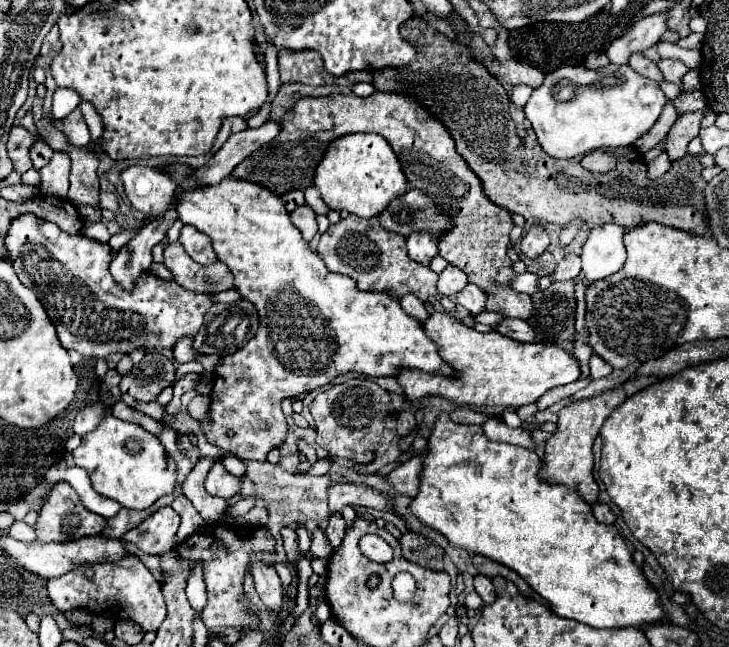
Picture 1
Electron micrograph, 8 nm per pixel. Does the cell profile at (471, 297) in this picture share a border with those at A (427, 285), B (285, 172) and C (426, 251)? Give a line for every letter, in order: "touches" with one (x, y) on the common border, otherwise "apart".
A: apart
B: touches (481, 289)
C: apart

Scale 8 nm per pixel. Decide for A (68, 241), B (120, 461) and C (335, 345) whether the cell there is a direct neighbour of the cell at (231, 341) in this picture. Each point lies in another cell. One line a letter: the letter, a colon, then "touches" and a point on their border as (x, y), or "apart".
A: touches (203, 319)
B: apart
C: touches (254, 333)

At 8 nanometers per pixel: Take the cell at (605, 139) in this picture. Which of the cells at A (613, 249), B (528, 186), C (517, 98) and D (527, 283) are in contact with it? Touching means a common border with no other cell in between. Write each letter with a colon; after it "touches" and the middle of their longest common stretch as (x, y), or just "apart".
A: apart
B: touches (541, 146)
C: touches (528, 98)
D: apart

